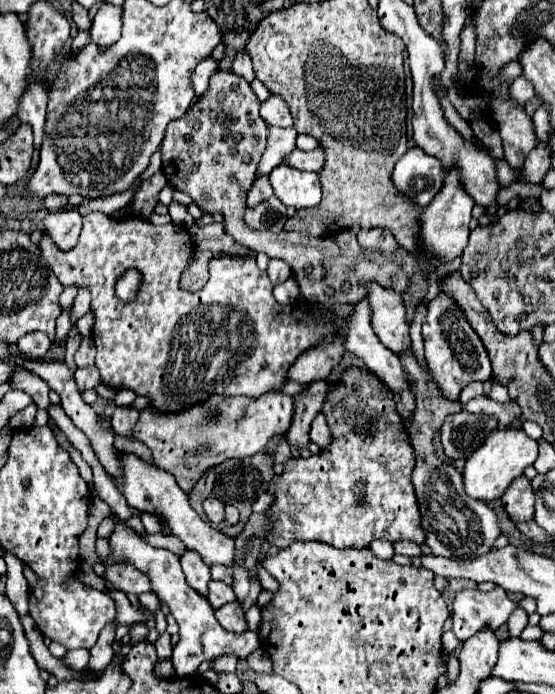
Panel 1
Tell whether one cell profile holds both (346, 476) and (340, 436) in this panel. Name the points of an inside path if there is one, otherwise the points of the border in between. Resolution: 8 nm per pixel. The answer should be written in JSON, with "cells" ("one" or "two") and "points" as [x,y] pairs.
{"cells":"one","points":[[337,455]]}

